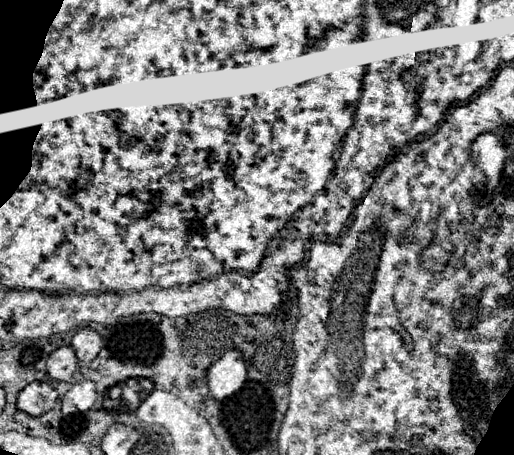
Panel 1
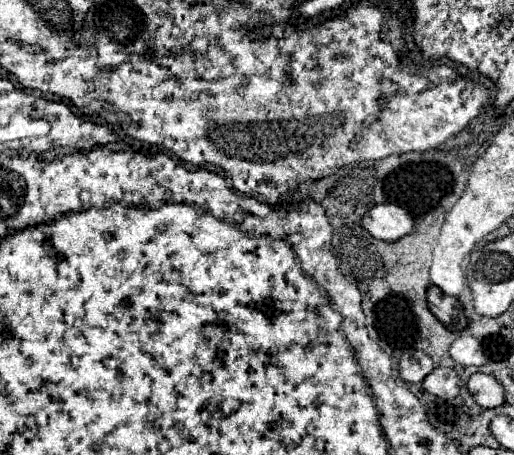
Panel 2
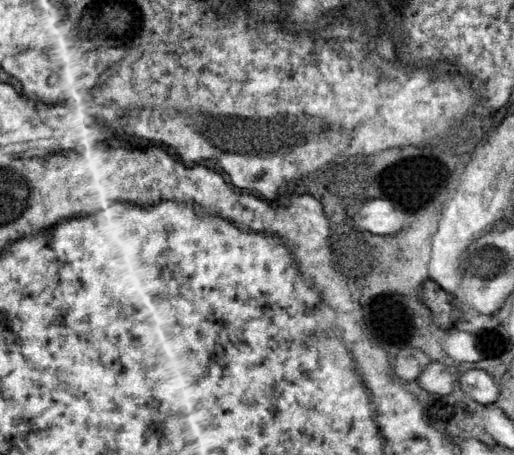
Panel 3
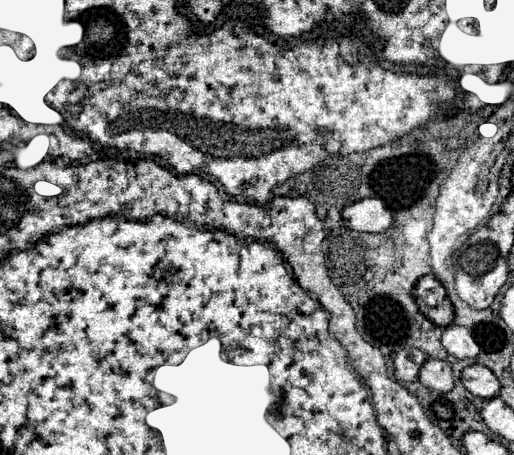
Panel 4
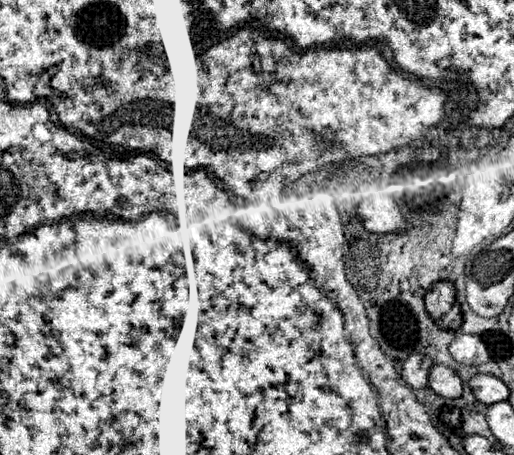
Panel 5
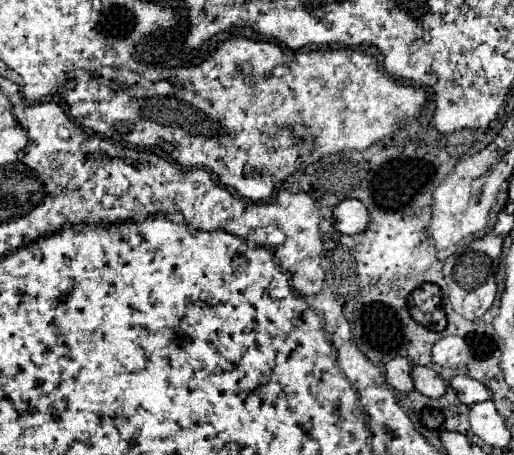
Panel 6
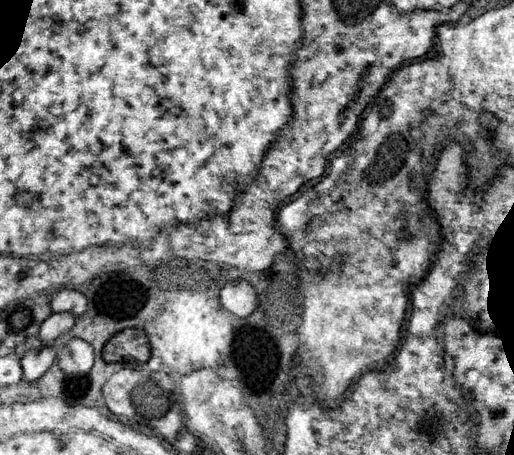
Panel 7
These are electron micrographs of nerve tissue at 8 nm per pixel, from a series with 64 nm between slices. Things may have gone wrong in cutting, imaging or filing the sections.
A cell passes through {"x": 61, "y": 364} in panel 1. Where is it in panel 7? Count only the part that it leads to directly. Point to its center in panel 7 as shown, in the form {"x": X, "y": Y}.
{"x": 58, "y": 325}

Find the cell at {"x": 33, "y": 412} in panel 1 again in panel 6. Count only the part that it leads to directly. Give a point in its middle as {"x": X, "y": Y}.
{"x": 471, "y": 392}

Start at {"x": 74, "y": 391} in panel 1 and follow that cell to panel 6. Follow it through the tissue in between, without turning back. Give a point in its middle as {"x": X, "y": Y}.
{"x": 451, "y": 352}

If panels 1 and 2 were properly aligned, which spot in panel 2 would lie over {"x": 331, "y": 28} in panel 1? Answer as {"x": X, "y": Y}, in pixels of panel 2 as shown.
{"x": 49, "y": 249}

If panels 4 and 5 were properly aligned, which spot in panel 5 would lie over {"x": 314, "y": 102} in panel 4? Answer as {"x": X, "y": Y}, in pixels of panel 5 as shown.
{"x": 332, "y": 104}

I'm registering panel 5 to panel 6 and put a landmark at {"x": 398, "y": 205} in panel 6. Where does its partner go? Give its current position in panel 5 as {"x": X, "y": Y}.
{"x": 418, "y": 201}

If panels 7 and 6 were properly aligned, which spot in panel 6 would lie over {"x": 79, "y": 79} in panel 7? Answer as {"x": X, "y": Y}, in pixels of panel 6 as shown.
{"x": 181, "y": 430}

